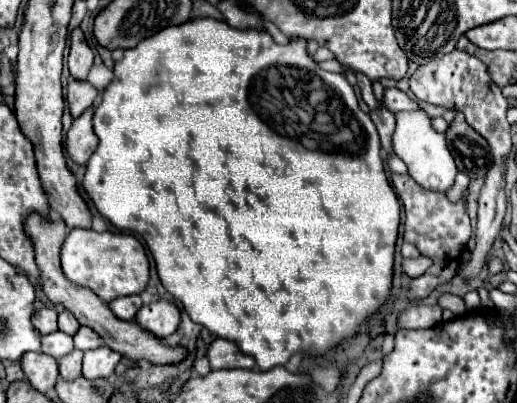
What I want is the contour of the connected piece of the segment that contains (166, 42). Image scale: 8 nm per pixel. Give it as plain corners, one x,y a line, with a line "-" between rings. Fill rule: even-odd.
194,18
184,22
184,26
160,30
156,38
124,50
124,58
114,64
114,80
104,88
102,100
94,106
92,126
98,136
98,148
86,164
82,186
96,210
116,228
144,236
154,256
160,282
182,302
192,322
206,326
220,338
236,342
244,354
252,354
260,370
282,366
296,352
322,354
340,340
354,336
356,328
376,312
390,294
400,204
384,174
376,126
358,106
356,92
346,76
322,70
308,56
304,40
292,40
288,46
280,46
268,32
232,28
224,20
214,18

